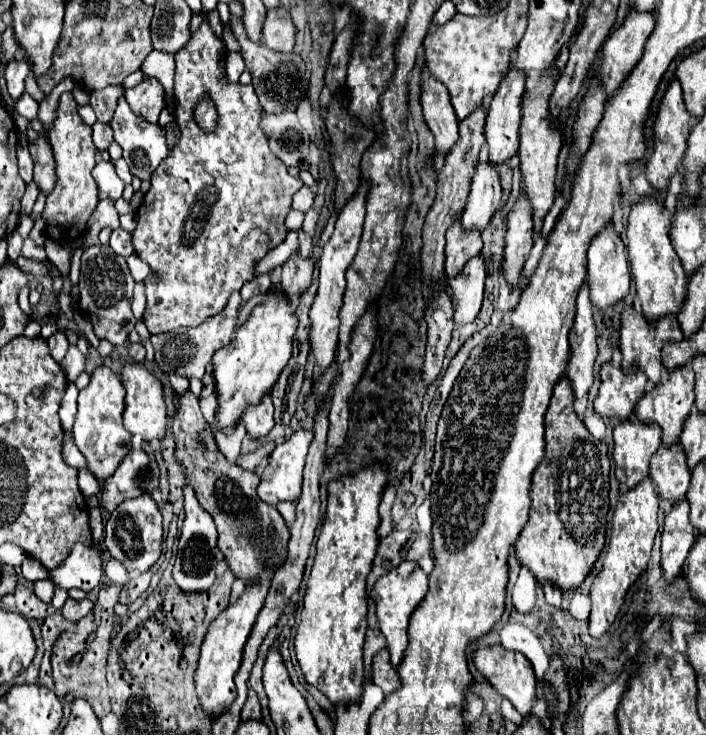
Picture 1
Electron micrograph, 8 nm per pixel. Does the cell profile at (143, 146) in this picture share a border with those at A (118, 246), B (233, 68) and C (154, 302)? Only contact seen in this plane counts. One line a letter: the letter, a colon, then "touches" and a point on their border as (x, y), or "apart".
A: apart
B: apart
C: touches (159, 164)

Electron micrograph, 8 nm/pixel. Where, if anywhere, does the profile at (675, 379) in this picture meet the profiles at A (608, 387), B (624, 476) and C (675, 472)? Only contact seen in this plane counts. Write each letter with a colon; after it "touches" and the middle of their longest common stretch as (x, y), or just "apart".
A: touches (639, 399)
B: touches (650, 422)
C: touches (669, 445)

